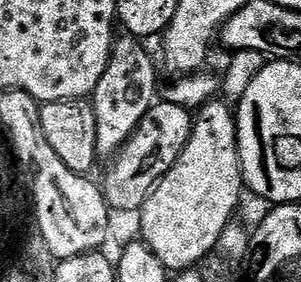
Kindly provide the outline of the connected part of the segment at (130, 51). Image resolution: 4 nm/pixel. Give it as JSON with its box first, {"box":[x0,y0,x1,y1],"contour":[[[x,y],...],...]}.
{"box":[90,33,158,157],"contour":[[[124,33],[121,36],[121,39],[119,36],[113,42],[112,55],[109,57],[102,77],[90,96],[96,118],[96,153],[100,157],[104,157],[104,155],[108,155],[107,157],[115,156],[116,152],[120,150],[120,146],[128,140],[134,129],[140,124],[142,117],[146,117],[146,113],[152,108],[152,104],[158,95],[158,87],[156,91],[156,67],[152,64],[147,49],[144,48],[147,46],[134,35]]]}

